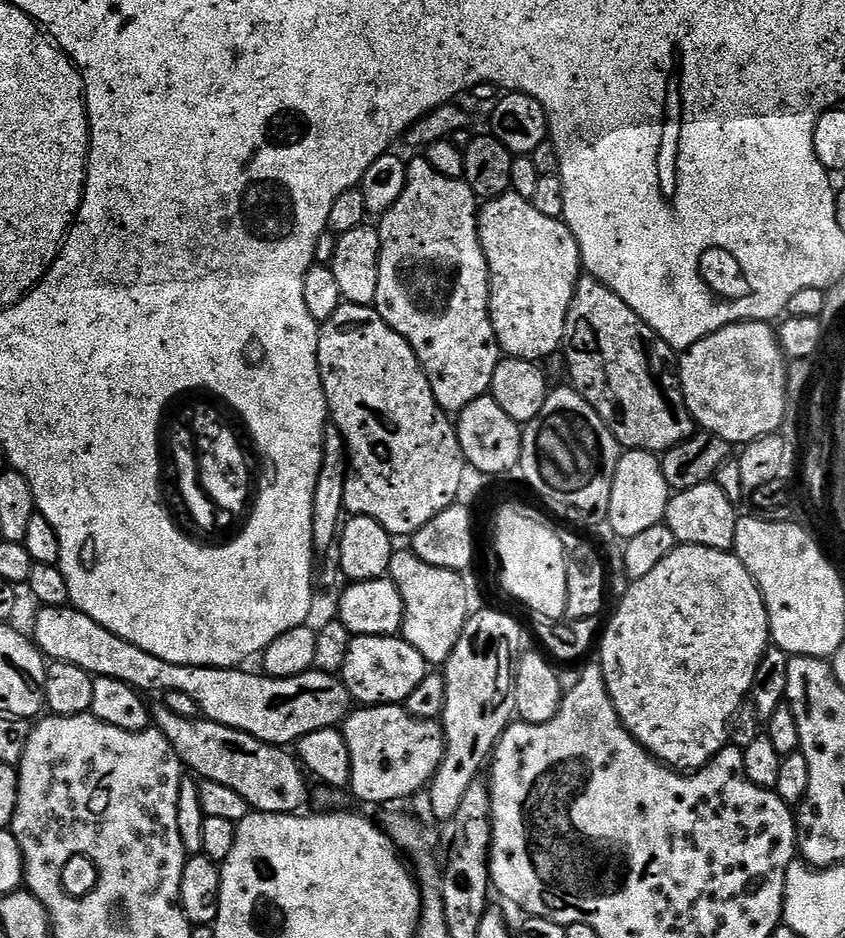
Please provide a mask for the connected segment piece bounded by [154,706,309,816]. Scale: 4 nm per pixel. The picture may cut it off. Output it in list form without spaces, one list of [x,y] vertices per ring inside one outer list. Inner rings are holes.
[[[160,706],[157,712],[155,709],[154,724],[170,742],[187,771],[189,768],[197,772],[192,774],[200,780],[222,782],[222,786],[230,786],[230,790],[246,798],[249,809],[286,816],[299,813],[303,809],[300,807],[307,802],[309,777],[291,751],[207,718],[182,718],[166,706]]]

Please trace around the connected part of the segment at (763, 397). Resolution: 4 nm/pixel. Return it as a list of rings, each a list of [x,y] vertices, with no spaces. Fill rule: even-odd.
[[[741,320],[722,330],[704,336],[679,357],[678,375],[680,389],[693,420],[703,431],[726,438],[733,446],[743,446],[752,441],[781,431],[786,419],[790,399],[787,388],[789,361],[780,348],[780,337],[771,323],[762,320]]]

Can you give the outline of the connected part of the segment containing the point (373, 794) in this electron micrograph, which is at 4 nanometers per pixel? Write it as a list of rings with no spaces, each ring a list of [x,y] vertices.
[[[399,704],[357,707],[349,711],[342,731],[352,763],[350,792],[368,804],[404,800],[419,788],[427,789],[444,757],[443,727],[437,721],[412,716]]]

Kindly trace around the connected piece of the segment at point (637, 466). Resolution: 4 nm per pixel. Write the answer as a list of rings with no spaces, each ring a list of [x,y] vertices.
[[[635,450],[625,451],[620,457],[618,470],[614,474],[614,490],[610,494],[606,523],[612,527],[614,535],[620,536],[621,541],[634,538],[634,534],[661,523],[667,517],[670,489],[660,462],[659,455]]]

